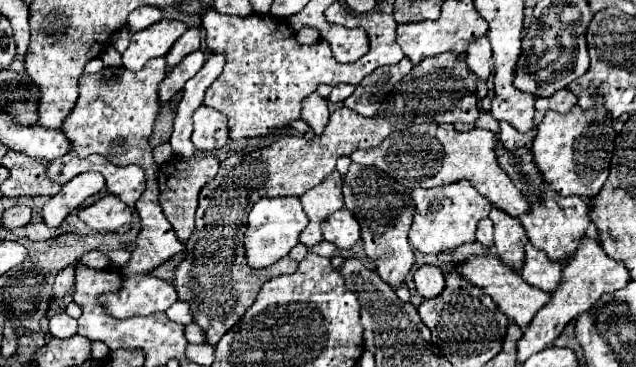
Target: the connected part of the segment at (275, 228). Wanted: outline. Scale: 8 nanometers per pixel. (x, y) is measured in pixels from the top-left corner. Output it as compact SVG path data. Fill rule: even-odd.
M260 198L250 214L248 214L248 226L244 234L244 250L246 250L246 262L250 268L260 270L270 264L276 264L280 258L288 256L290 250L300 242L298 236L306 228L308 216L302 210L300 198Z

